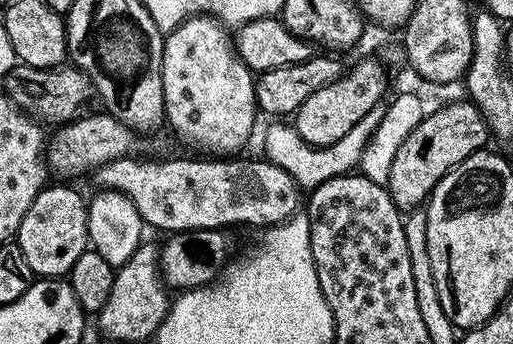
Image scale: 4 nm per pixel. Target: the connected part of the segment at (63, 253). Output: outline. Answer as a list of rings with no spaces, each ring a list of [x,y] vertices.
[[[51,184],[44,185],[43,189],[40,190],[39,195],[35,197],[33,200],[33,204],[29,204],[29,212],[25,212],[25,216],[21,220],[21,228],[19,229],[17,235],[17,241],[19,243],[19,247],[21,248],[21,252],[25,252],[25,260],[29,263],[29,268],[35,275],[39,278],[63,278],[64,276],[70,275],[71,269],[73,268],[73,264],[77,260],[77,256],[81,256],[84,250],[88,249],[89,239],[87,237],[87,208],[88,203],[83,202],[83,198],[78,194],[75,190],[70,190],[70,185],[67,184],[59,184],[63,186],[51,186]]]

